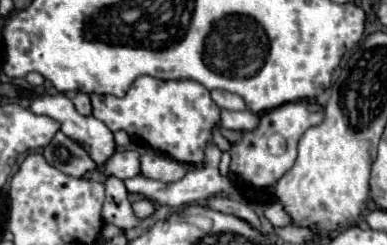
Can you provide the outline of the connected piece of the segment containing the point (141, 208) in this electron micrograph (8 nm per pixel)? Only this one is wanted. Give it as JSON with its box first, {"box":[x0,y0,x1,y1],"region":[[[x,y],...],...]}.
{"box":[133,199,157,219],"region":[[[141,199],[141,201],[137,201],[137,203],[133,203],[133,211],[135,211],[135,215],[137,217],[141,217],[141,219],[147,219],[147,217],[151,217],[157,209],[155,209],[155,205],[151,203],[151,201],[147,201],[147,199]]]}

